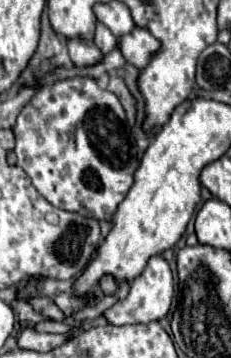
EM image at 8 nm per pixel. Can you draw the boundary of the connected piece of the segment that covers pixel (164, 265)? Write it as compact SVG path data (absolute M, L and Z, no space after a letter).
M153 255L139 277L131 281L131 289L127 299L117 301L111 309L103 313L103 317L111 325L135 325L135 323L151 323L159 321L169 311L169 299L173 299L173 275L169 263L161 255Z

